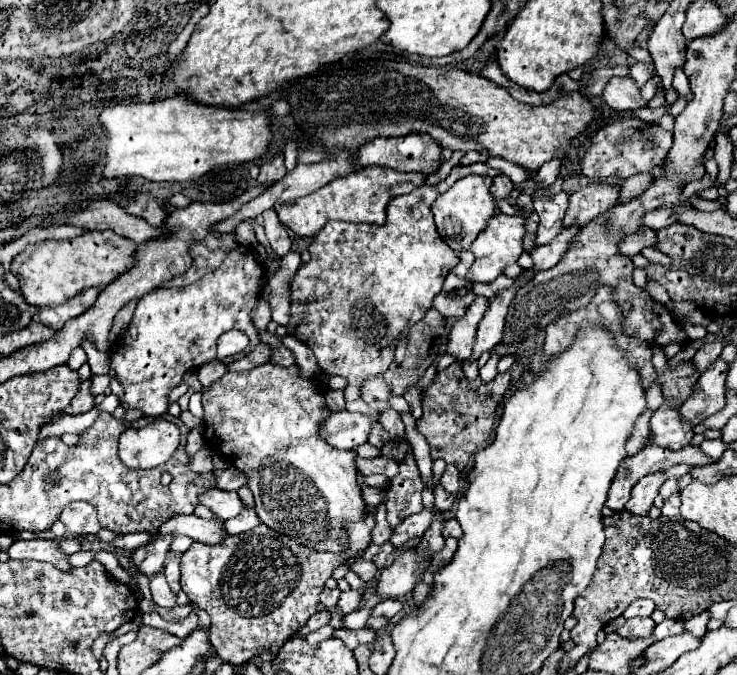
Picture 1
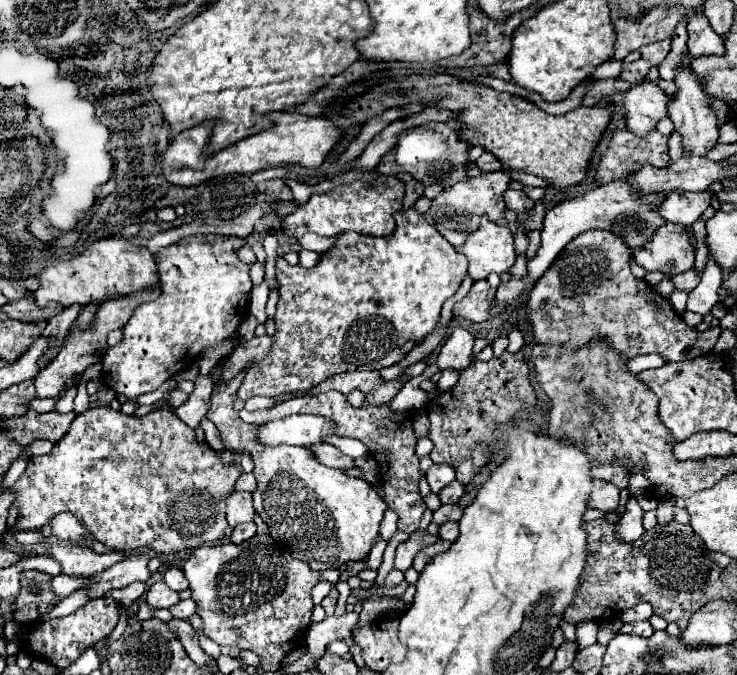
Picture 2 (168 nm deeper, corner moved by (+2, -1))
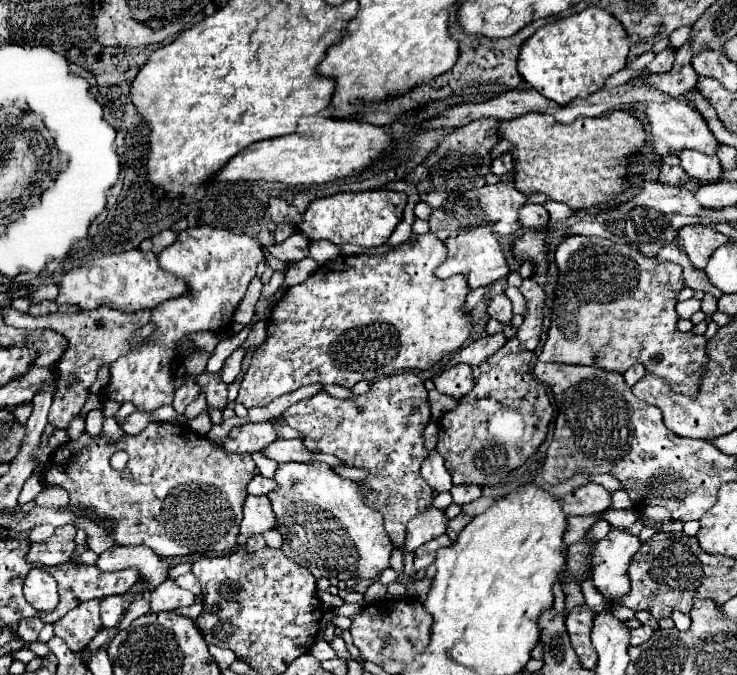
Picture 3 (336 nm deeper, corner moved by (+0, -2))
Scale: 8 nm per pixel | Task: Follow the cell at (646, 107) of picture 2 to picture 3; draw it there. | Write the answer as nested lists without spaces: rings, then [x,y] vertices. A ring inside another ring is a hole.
[[[668,99],[662,103],[646,103],[646,117],[652,133],[652,147],[658,157],[666,153],[678,153],[680,149],[698,149],[702,153],[714,155],[718,141],[710,133],[702,115],[684,99]]]

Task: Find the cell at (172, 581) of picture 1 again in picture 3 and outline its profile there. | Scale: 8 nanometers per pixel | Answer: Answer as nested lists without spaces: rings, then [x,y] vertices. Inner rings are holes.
[[[192,573],[180,575],[180,577],[176,579],[176,583],[178,583],[182,589],[188,589],[188,591],[192,591],[194,595],[198,595],[198,593],[200,593],[200,583],[198,583],[198,579],[196,579]]]

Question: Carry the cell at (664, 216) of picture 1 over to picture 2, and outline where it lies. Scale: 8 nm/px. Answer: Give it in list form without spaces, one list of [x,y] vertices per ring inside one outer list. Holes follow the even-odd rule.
[[[674,190],[666,196],[660,212],[668,222],[690,226],[694,220],[700,218],[700,214],[712,204],[714,192],[686,192],[686,190]]]

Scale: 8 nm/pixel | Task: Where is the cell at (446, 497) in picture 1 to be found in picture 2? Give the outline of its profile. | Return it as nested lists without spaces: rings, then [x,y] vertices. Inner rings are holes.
[[[454,480],[440,492],[440,500],[442,500],[442,504],[454,504],[454,502],[458,502],[462,498],[464,492],[466,492],[466,486],[460,484],[458,480]]]

